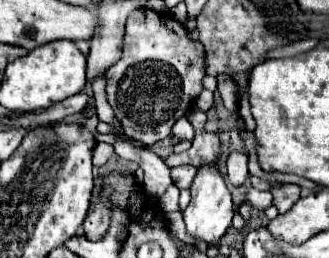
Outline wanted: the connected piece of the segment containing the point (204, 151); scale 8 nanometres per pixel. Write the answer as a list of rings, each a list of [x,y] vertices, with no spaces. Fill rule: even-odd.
[[[204,128],[196,130],[192,140],[192,148],[182,154],[170,154],[164,162],[174,168],[180,164],[192,164],[196,168],[202,166],[218,166],[220,160],[220,138],[218,134],[208,134]]]

